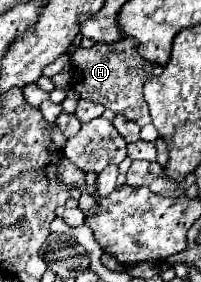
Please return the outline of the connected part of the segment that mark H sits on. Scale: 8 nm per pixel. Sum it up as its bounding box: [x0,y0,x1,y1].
[69,37,153,125]

